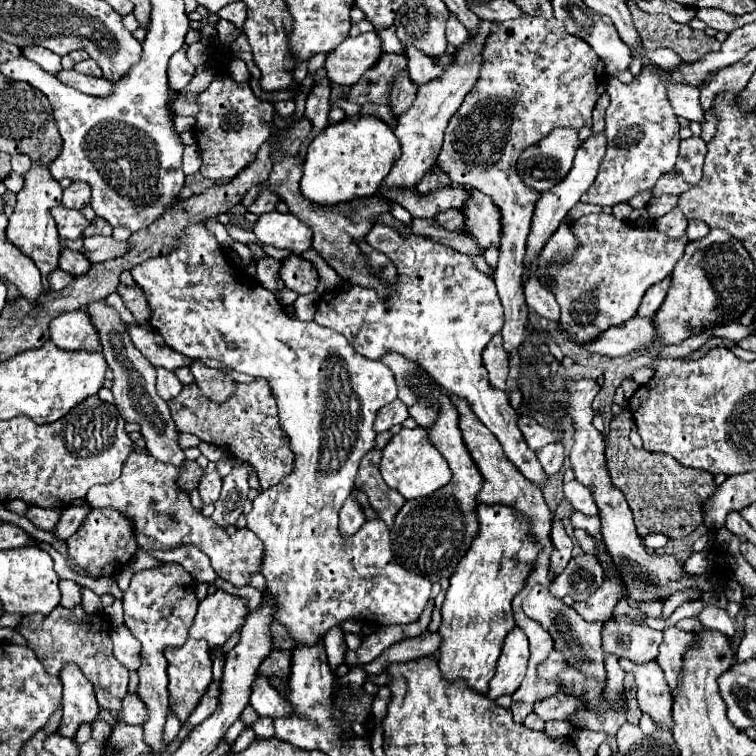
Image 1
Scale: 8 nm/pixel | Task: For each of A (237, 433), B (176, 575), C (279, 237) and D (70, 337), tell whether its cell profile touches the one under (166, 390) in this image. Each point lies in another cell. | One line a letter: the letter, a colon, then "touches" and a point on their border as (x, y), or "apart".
A: touches (176, 395)
B: apart
C: apart
D: apart

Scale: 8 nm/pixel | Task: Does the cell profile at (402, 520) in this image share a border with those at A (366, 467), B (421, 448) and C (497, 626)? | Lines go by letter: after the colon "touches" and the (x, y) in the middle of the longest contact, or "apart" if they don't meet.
A: touches (394, 519)
B: touches (446, 462)
C: touches (471, 542)

